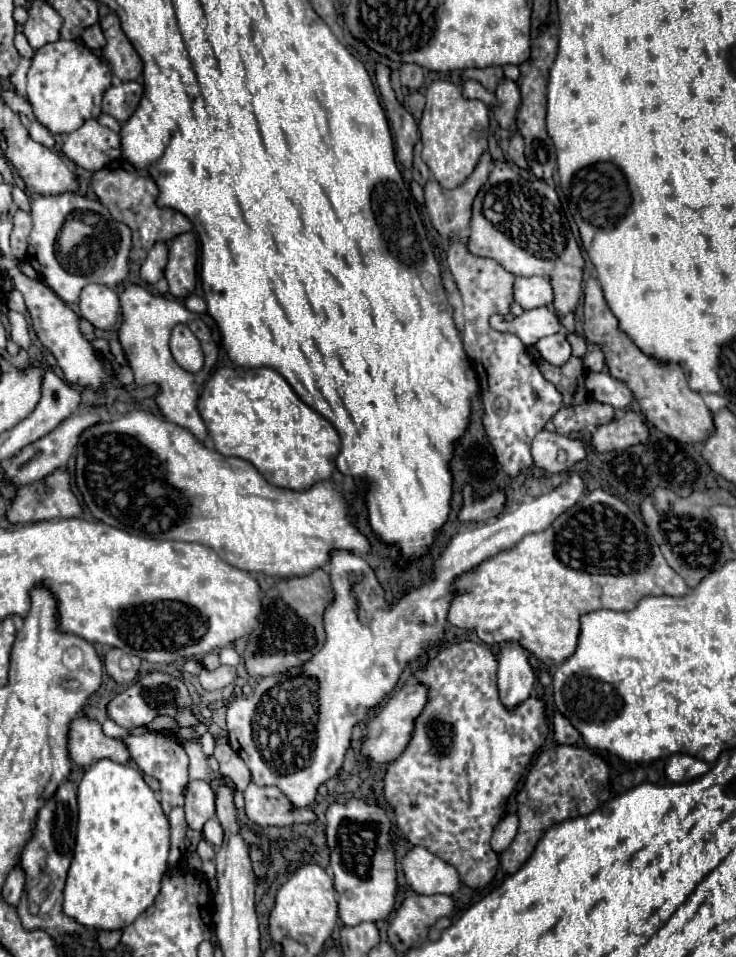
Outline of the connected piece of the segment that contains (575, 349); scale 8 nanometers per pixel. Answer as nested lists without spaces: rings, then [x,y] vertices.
[[[568,333],[566,339],[568,339],[568,343],[570,343],[570,347],[572,347],[572,353],[574,353],[576,357],[584,357],[584,355],[586,355],[586,341],[584,341],[582,335],[578,335],[578,333]]]

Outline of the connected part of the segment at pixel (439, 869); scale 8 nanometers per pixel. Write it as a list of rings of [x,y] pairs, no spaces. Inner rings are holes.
[[[412,847],[400,861],[406,883],[422,895],[452,895],[460,887],[456,869],[424,847]]]

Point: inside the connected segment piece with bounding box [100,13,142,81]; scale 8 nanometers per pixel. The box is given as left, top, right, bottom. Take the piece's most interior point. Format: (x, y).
(126, 65)

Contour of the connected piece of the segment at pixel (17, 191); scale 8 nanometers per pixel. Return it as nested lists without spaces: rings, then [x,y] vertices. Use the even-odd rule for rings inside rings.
[[[17,186],[13,187],[12,197],[14,203],[22,210],[30,213],[30,199],[26,193]]]

